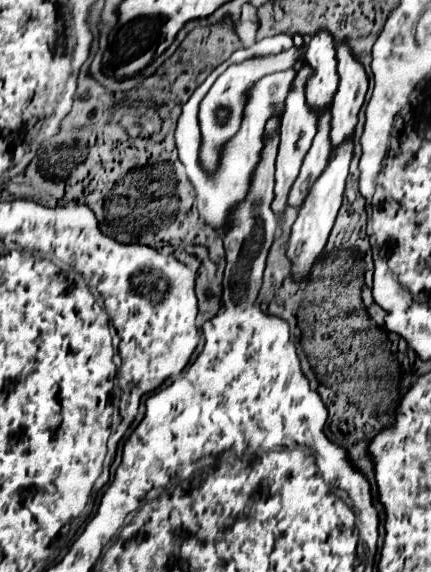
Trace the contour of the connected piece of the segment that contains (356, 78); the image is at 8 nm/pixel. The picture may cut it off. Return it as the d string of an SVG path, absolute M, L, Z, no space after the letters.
M337 48L339 60L339 90L335 94L331 106L331 146L337 148L345 140L353 136L359 108L363 106L365 92L367 92L367 74L363 66L347 52L347 48Z

